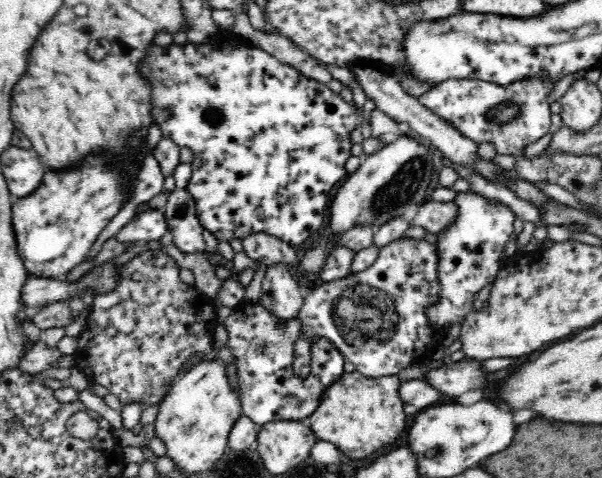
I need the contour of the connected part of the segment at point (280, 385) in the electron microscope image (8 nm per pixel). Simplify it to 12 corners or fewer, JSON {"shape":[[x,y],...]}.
{"shape":[[259,304],[223,322],[237,359],[242,413],[258,426],[301,421],[344,372],[344,355],[311,338],[295,372],[300,319]]}

